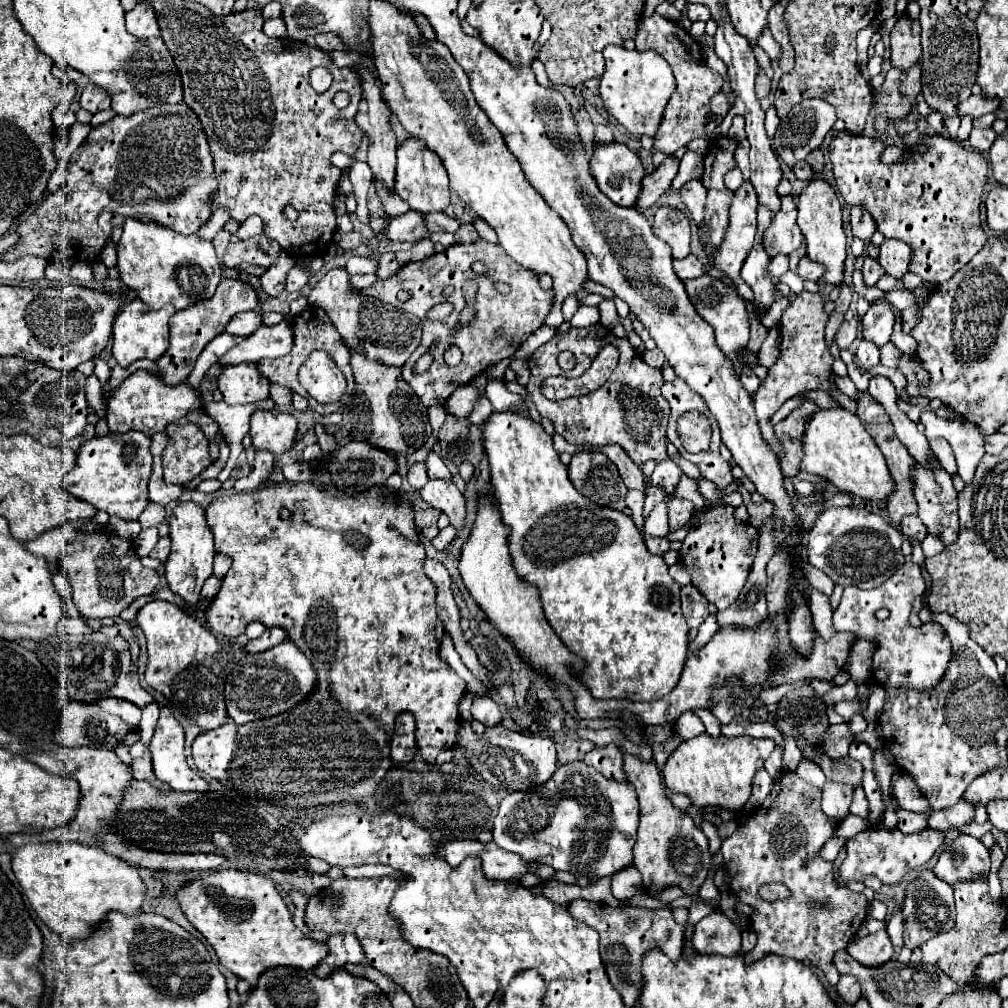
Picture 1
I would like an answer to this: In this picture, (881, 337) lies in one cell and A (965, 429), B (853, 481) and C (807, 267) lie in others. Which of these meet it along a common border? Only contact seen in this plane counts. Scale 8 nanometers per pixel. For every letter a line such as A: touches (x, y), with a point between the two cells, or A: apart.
A: apart
B: apart
C: apart

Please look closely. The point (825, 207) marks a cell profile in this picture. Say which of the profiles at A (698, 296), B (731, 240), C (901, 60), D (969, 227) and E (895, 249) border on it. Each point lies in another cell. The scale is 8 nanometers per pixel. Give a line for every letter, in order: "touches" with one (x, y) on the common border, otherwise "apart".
A: apart
B: apart
C: apart
D: touches (837, 191)
E: apart

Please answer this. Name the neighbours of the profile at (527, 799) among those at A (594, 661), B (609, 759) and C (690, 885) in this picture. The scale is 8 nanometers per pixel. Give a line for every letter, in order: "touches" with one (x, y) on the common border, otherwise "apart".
A: apart
B: touches (600, 772)
C: touches (639, 818)

